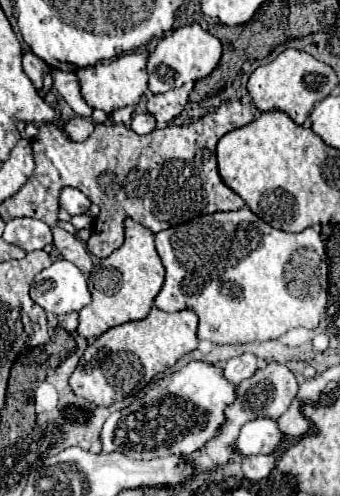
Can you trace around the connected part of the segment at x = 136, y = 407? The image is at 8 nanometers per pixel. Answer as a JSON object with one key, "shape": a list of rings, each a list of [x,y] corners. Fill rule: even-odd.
{"shape":[[[190,361],[172,375],[160,375],[128,407],[124,407],[122,411],[114,411],[102,427],[102,449],[104,453],[120,451],[134,459],[156,459],[166,457],[170,453],[190,455],[202,449],[208,441],[212,441],[218,435],[218,429],[226,423],[224,411],[234,401],[236,401],[236,385],[230,385],[230,381],[222,377],[222,367],[206,361]]]}

